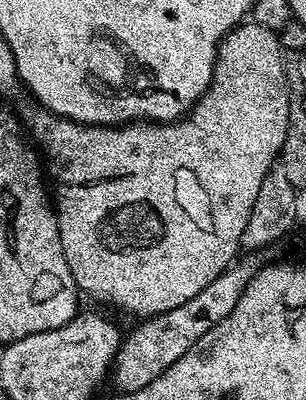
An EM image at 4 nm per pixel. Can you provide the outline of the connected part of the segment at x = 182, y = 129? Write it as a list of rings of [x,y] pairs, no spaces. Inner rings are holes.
[[[251,20],[241,22],[225,38],[221,38],[220,45],[216,47],[216,62],[212,65],[210,84],[203,96],[196,101],[195,106],[179,122],[158,123],[137,120],[115,128],[84,126],[81,122],[60,118],[39,104],[31,105],[25,108],[24,114],[22,113],[22,122],[46,163],[46,174],[54,191],[54,209],[58,220],[58,232],[62,240],[62,252],[66,252],[66,264],[70,264],[70,272],[74,276],[77,287],[85,295],[93,294],[94,297],[101,298],[104,302],[113,302],[114,305],[121,306],[132,314],[140,314],[141,319],[151,318],[153,314],[170,312],[170,308],[178,308],[178,304],[186,304],[186,300],[194,300],[194,296],[198,296],[198,292],[202,292],[206,284],[210,284],[233,265],[237,257],[235,254],[241,253],[242,250],[240,245],[242,232],[246,232],[246,220],[250,220],[250,212],[254,208],[258,188],[262,188],[262,180],[266,180],[266,172],[270,172],[277,161],[282,144],[286,140],[286,124],[290,120],[288,85],[284,75],[282,48],[277,31]]]

